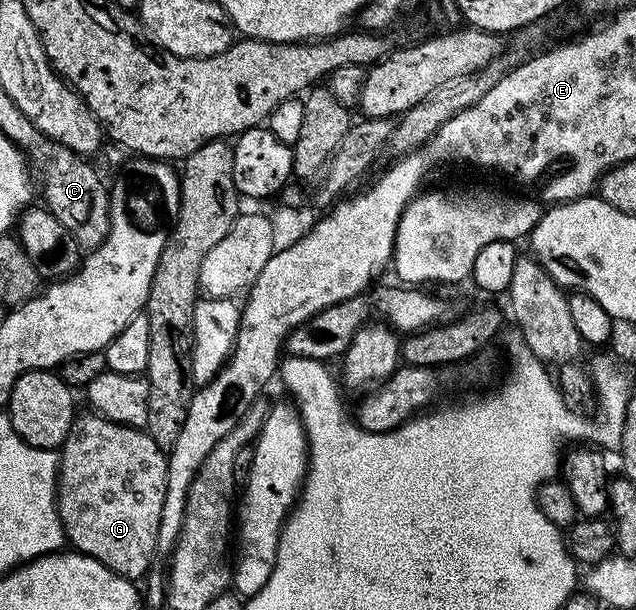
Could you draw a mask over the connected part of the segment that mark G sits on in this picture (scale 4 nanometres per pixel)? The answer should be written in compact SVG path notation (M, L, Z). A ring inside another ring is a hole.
M86 414L76 418L57 451L57 502L63 534L66 542L75 546L72 548L78 554L93 557L122 579L139 581L152 570L151 562L157 559L155 546L161 525L161 505L165 505L167 456L146 430L114 423L104 415Z

